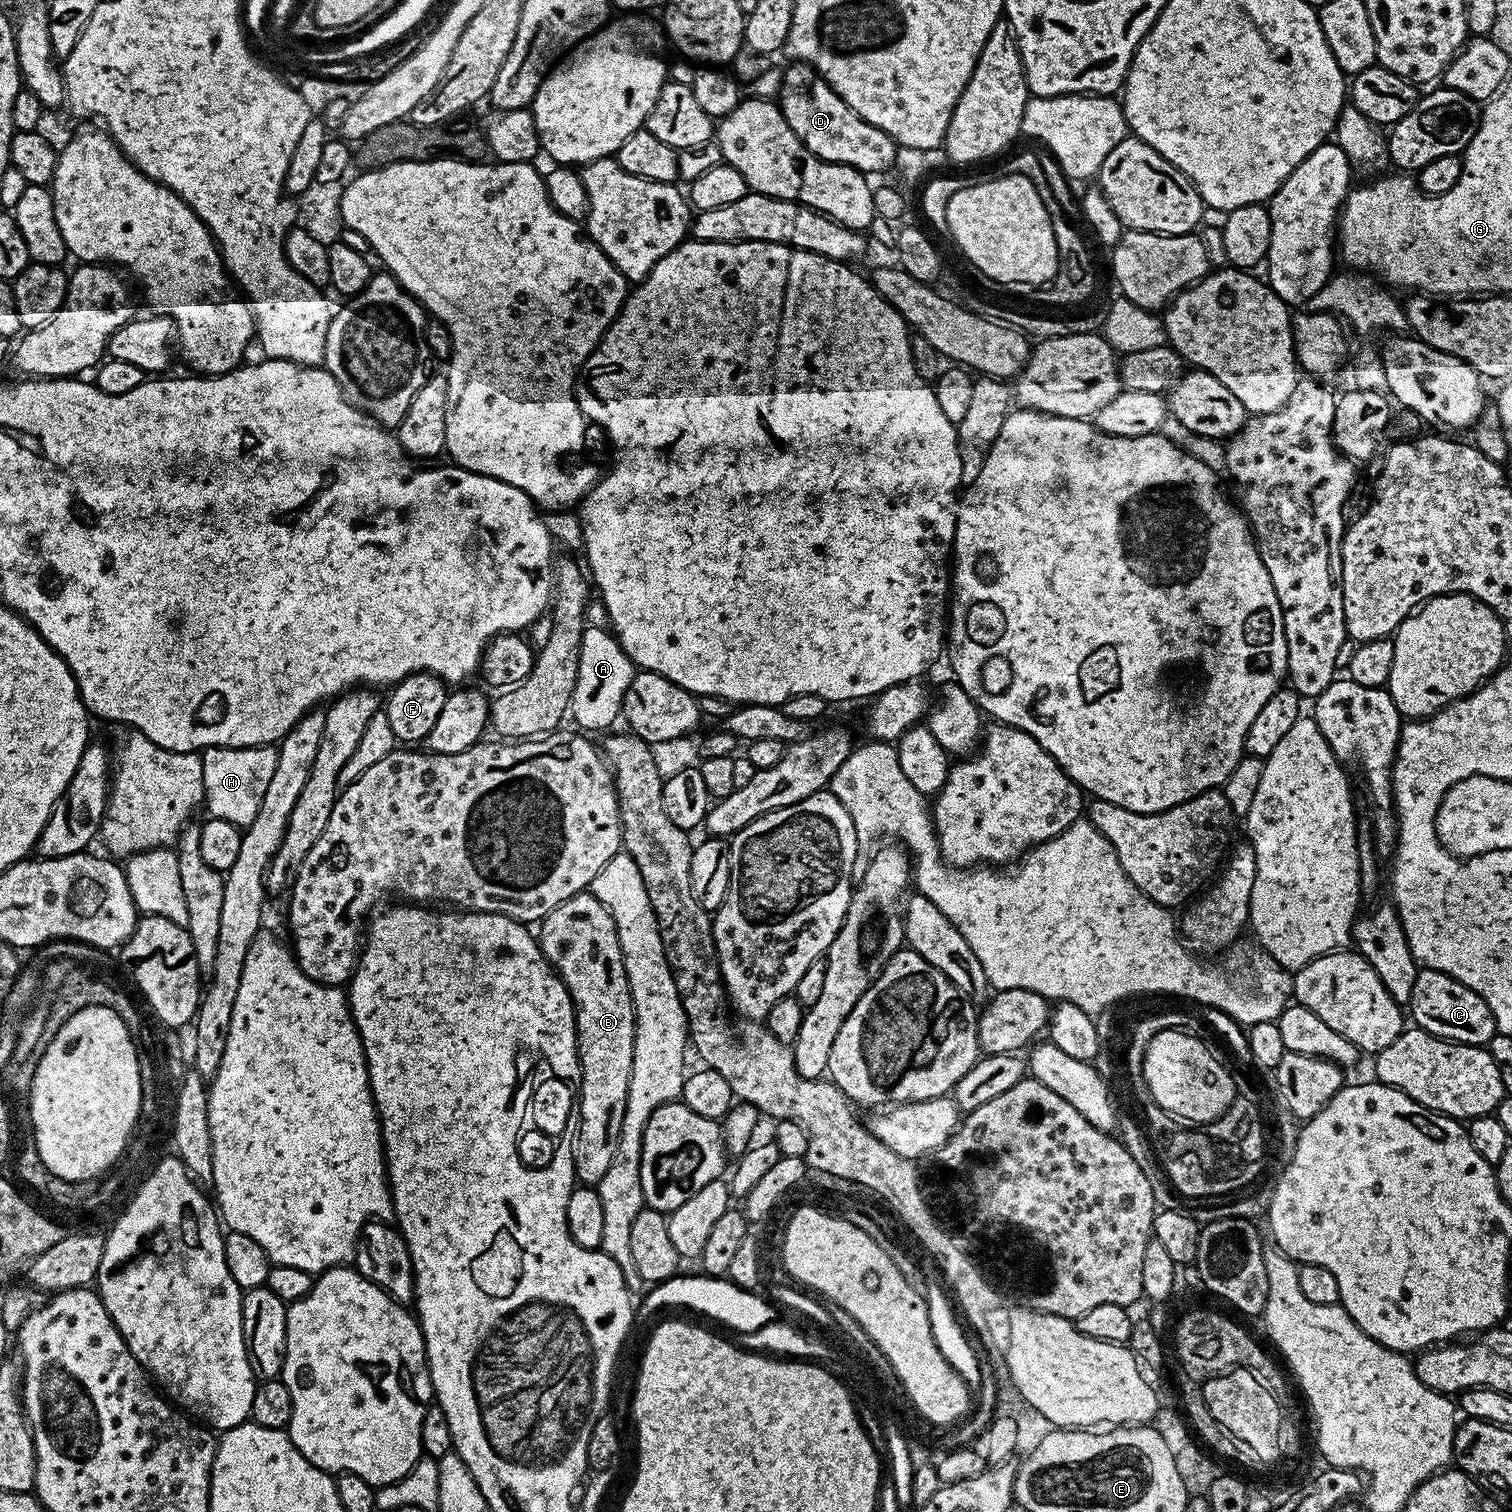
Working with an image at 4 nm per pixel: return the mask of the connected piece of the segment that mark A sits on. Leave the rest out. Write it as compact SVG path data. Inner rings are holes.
M585 627L580 642L578 676L572 691L570 716L581 724L581 729L610 727L615 720L621 719L624 695L633 675L633 662L624 653L615 635L608 628Z

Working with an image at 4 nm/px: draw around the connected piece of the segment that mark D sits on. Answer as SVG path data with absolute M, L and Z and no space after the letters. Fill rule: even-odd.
M792 62L789 65L789 68L784 68L782 72L783 80L780 83L778 103L790 130L794 130L797 138L819 160L824 160L827 164L845 164L865 174L884 172L888 167L892 168L896 164L898 145L890 134L878 130L878 126L870 126L870 122L866 122L858 113L850 110L850 106L842 102L842 98L818 75L815 68L803 62Z

